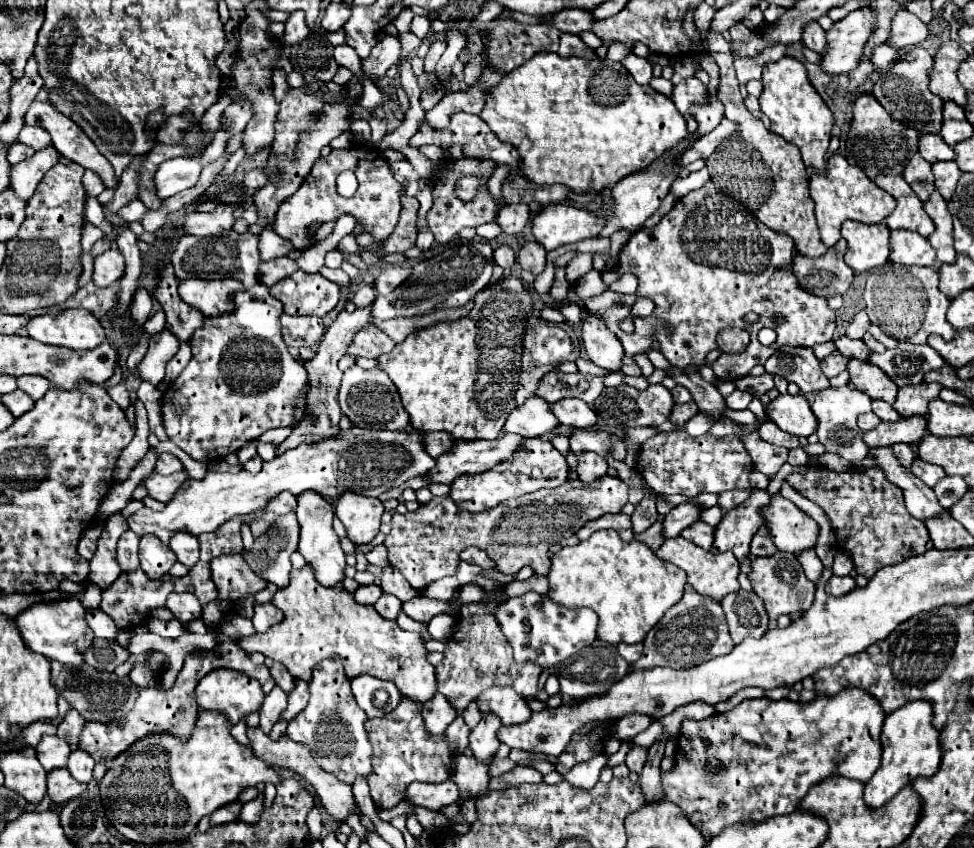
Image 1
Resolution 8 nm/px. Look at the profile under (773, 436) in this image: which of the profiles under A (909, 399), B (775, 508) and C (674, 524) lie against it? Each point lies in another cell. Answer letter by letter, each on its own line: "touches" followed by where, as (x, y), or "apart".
A: apart
B: apart
C: apart

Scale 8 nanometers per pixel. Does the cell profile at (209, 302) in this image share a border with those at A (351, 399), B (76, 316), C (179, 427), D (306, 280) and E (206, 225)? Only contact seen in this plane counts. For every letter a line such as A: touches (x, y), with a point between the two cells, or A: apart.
A: apart
B: apart
C: touches (231, 310)
D: apart
E: apart

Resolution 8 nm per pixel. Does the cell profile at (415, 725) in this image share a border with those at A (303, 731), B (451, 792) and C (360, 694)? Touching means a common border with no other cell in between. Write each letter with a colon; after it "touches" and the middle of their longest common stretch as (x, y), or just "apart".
A: touches (371, 765)
B: touches (423, 782)
C: touches (394, 707)

